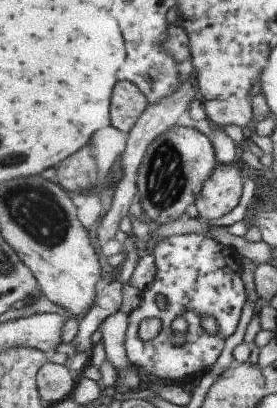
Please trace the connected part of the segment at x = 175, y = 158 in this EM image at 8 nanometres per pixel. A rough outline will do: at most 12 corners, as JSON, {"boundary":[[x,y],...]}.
{"boundary":[[195,127],[147,145],[136,175],[143,217],[163,226],[195,203],[216,163]]}

